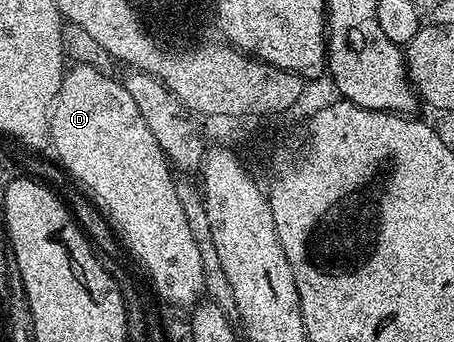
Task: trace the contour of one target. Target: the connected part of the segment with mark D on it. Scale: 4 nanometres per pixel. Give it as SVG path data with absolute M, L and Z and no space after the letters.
M76 64L64 73L63 83L51 106L50 145L55 145L58 165L64 171L67 169L88 190L86 193L93 199L96 209L107 219L126 253L131 253L147 269L156 292L165 301L172 302L175 305L172 307L194 307L204 293L203 261L197 252L197 243L189 233L185 212L177 200L176 179L171 178L172 167L161 152L157 140L153 140L149 124L145 124L141 112L137 112L133 96L129 96L122 81L114 82L111 77L110 73L103 73L97 68Z

